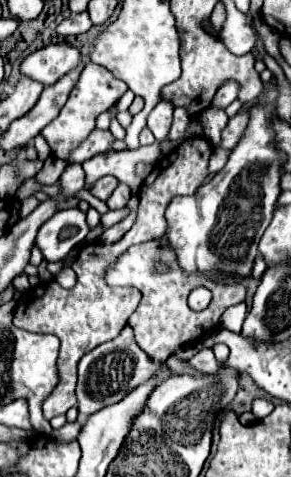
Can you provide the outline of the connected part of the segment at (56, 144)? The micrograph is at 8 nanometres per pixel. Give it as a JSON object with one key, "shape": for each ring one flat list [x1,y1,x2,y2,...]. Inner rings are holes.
{"shape":[[87,63,77,85,73,87,67,103,59,111,59,115,41,131,41,135,47,139,53,155,59,159,67,159,69,151,75,149,95,129,95,117,99,113,107,111,125,93,125,89,127,89,125,83,115,79,107,69,99,69,99,65,95,65,95,63]]}

